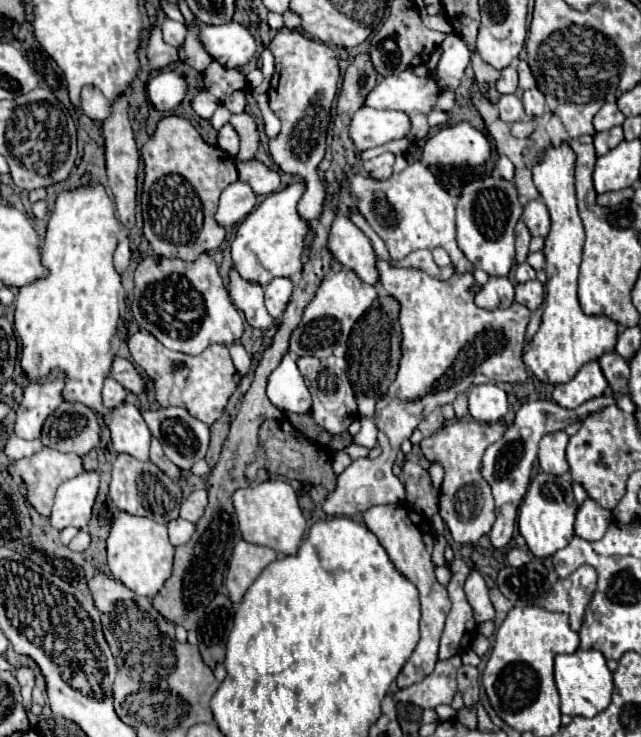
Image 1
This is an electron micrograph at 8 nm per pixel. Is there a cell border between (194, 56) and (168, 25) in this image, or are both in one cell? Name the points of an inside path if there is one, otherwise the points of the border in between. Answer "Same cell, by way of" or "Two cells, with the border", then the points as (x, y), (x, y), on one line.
Two cells, with the border (178, 49), (182, 46), (182, 43), (185, 42), (186, 35), (188, 34), (187, 26)

